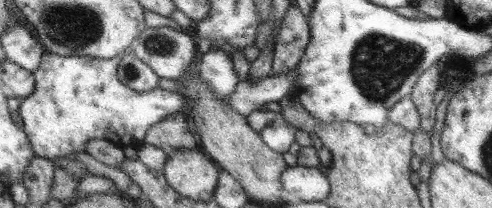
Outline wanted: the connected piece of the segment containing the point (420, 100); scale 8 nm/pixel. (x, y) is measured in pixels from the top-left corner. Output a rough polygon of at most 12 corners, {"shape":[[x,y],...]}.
{"shape":[[437,63],[418,77],[409,97],[423,131],[434,129],[435,101],[443,73]]}

